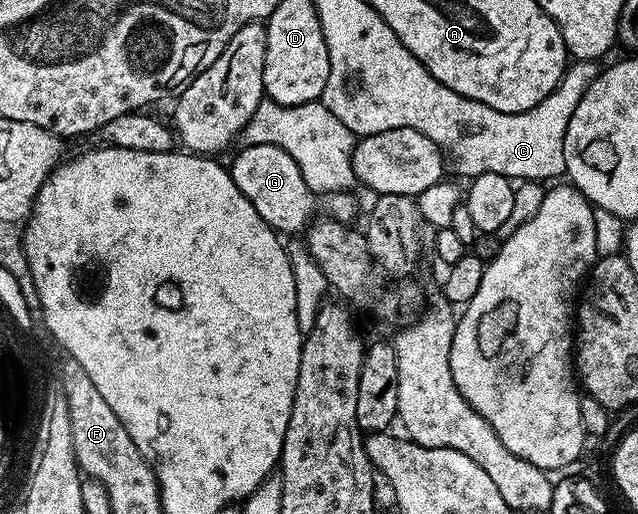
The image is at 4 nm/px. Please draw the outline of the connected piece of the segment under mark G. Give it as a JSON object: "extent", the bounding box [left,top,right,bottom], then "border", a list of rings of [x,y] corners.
{"extent":[229,144,317,235],"border":[[[255,144],[255,145],[248,145],[244,146],[242,148],[243,151],[239,152],[237,151],[234,156],[234,162],[229,168],[231,172],[231,176],[233,177],[234,184],[237,185],[239,189],[241,189],[241,193],[245,195],[245,197],[248,197],[250,204],[253,205],[255,209],[257,209],[257,213],[261,214],[261,217],[263,220],[266,221],[267,224],[270,225],[271,228],[273,228],[277,233],[285,235],[285,233],[293,233],[289,235],[295,235],[298,233],[295,233],[297,231],[302,232],[309,224],[310,221],[314,218],[314,215],[316,214],[315,211],[315,201],[317,201],[317,195],[312,192],[309,187],[307,187],[305,183],[305,179],[303,179],[303,175],[301,175],[301,171],[299,169],[299,165],[295,163],[295,159],[287,153],[287,151],[283,150],[281,147],[277,147],[275,145],[269,145],[269,144]]]}

